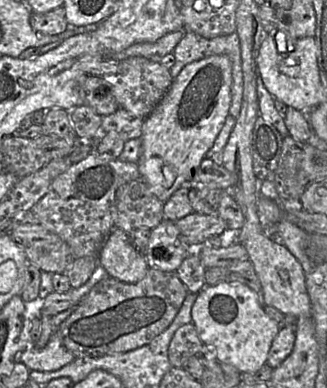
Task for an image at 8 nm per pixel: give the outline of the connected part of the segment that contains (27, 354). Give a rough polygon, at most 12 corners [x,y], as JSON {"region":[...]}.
{"region":[[54,331],[43,348],[29,346],[18,361],[30,371],[51,372],[75,356]]}

